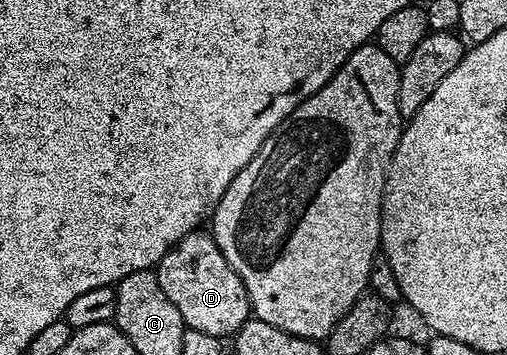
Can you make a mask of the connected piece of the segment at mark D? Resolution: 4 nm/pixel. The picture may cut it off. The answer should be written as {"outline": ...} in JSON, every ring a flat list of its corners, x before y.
{"outline":[[198,230,183,237,157,263,155,271,159,278,159,286,163,286,163,294,167,294,167,298,171,298,175,310,179,310,179,314,183,314,183,322,186,328,203,330,203,334,226,338,225,336,232,337,236,334,251,318,247,290,243,286,239,274,235,274,235,270,231,270,227,258,223,258,219,246,214,242,212,235,208,231]]}

